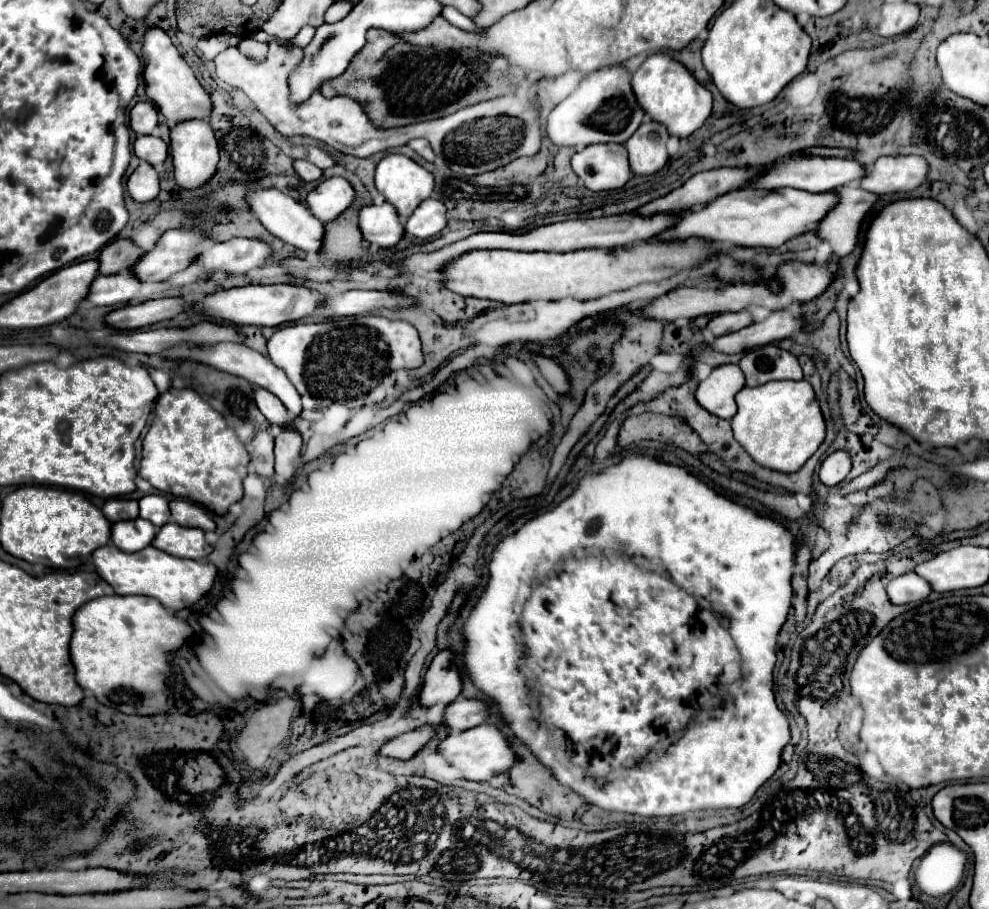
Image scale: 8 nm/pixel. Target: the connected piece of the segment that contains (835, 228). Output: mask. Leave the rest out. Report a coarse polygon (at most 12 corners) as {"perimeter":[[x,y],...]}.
{"perimeter":[[838,187],[840,207],[816,231],[844,257],[856,249],[862,221],[880,197]]}

